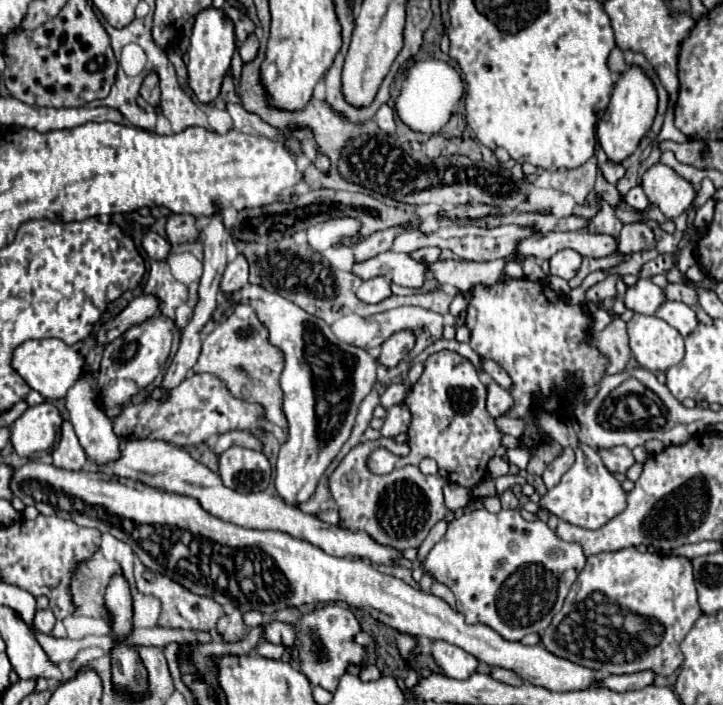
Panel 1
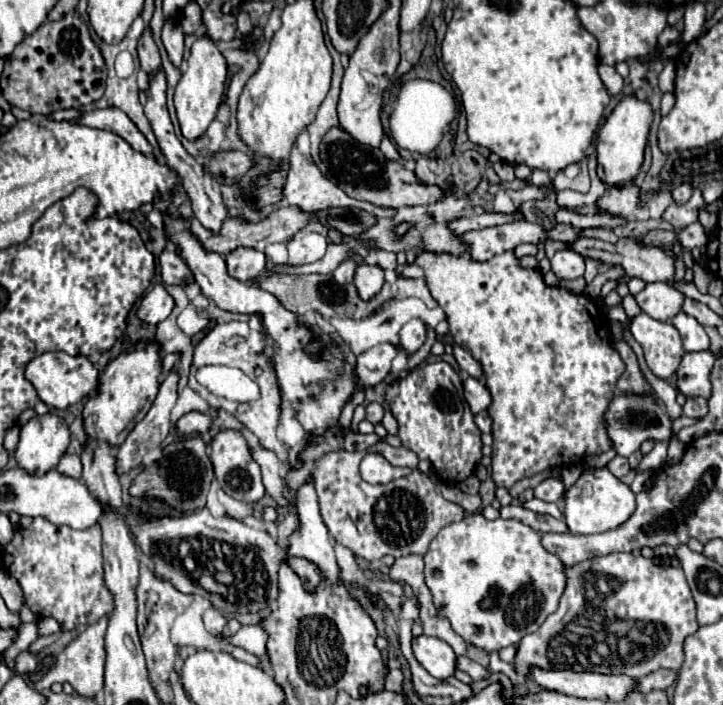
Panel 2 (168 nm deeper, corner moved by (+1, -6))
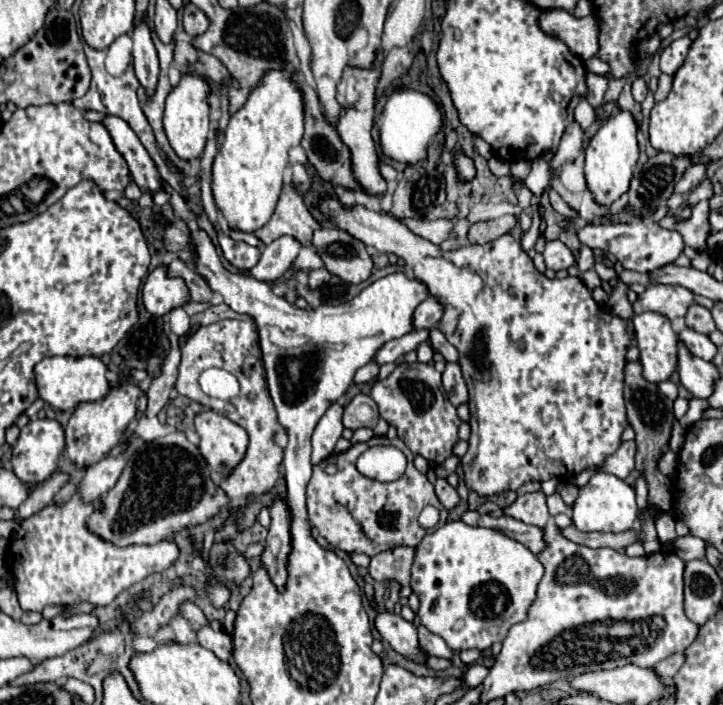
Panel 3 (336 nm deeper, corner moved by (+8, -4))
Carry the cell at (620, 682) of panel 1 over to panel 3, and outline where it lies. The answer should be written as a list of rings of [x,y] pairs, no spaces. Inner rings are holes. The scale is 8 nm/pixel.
[[[684,652],[668,656],[668,658],[662,660],[654,670],[656,670],[656,674],[658,674],[662,680],[670,680],[670,678],[676,676],[676,672],[680,670],[682,664],[684,664]]]

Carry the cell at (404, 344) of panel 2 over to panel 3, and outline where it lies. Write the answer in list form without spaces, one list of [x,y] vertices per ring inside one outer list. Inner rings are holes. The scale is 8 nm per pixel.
[[[428,298],[424,300],[416,312],[414,312],[414,328],[420,330],[420,328],[432,328],[440,322],[444,314],[444,306],[440,306],[440,302],[436,302],[436,298]]]

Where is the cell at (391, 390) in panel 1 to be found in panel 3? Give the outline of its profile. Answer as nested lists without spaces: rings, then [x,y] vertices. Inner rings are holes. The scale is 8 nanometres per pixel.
[[[358,394],[354,396],[346,408],[344,408],[344,416],[342,416],[342,424],[348,430],[358,430],[362,426],[366,428],[374,428],[378,422],[378,406],[376,402],[366,396],[366,394]]]

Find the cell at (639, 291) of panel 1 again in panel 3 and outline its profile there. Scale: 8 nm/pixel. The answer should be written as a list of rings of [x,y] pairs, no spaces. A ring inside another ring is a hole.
[[[650,284],[644,294],[632,304],[634,316],[642,312],[660,312],[666,318],[674,320],[688,312],[688,306],[694,304],[694,292],[684,286],[666,286],[666,284]]]

